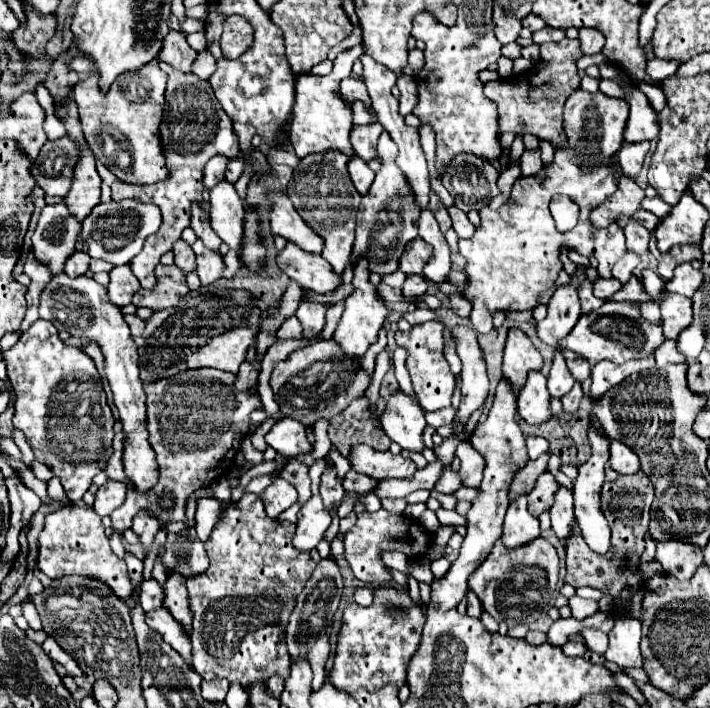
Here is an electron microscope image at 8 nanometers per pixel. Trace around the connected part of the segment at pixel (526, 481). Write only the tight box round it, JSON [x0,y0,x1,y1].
[510,454,550,502]

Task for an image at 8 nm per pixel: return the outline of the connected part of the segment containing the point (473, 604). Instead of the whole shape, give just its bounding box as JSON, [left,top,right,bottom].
[466,592,482,618]

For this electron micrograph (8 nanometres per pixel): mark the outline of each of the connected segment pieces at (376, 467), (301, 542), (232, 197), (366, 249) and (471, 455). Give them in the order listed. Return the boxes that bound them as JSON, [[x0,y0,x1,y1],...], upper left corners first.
[[350,444,416,480],[294,496,330,552],[210,180,246,279],[350,132,418,276],[456,442,486,486]]

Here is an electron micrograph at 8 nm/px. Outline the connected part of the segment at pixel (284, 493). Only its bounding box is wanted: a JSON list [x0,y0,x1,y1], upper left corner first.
[260,476,298,518]

